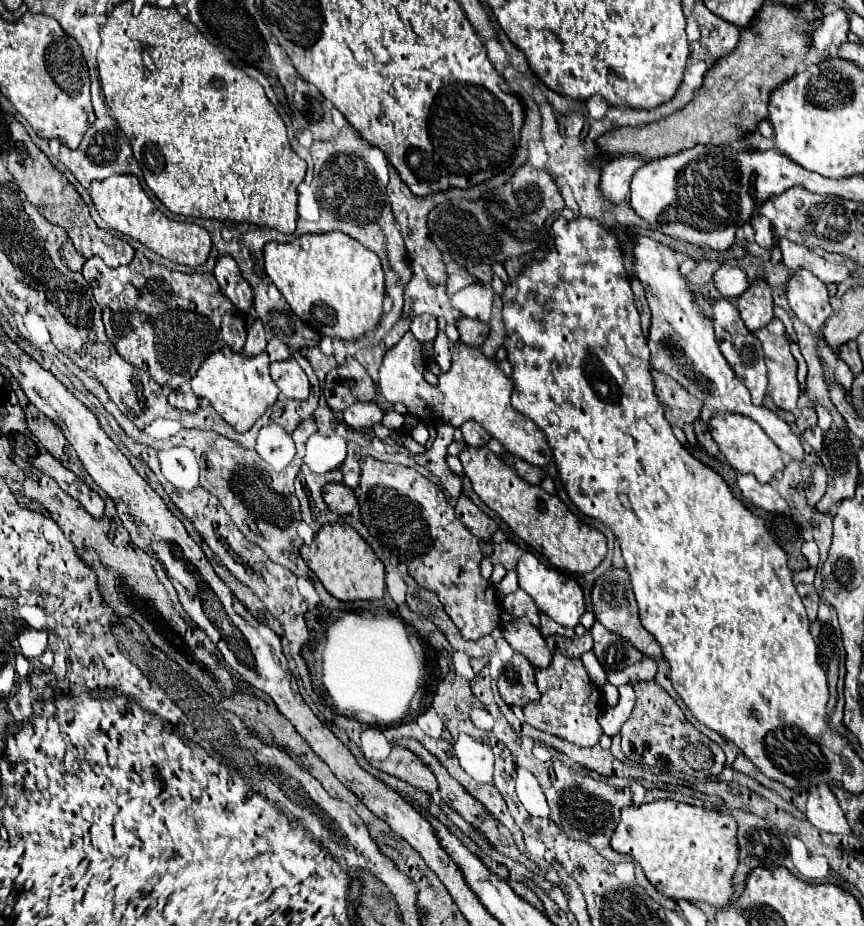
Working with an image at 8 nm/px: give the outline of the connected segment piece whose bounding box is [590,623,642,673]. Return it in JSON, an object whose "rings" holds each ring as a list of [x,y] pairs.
{"rings":[[[594,623],[590,633],[594,637],[592,651],[606,673],[626,669],[642,659],[642,655],[626,639],[620,639],[620,635],[604,629],[604,625]]]}

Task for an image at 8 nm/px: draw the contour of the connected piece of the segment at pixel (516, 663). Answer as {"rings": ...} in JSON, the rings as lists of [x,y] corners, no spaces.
{"rings":[[[514,653],[512,659],[502,667],[498,679],[498,691],[506,705],[526,707],[540,699],[540,691],[534,681],[534,667],[524,659],[524,655]]]}

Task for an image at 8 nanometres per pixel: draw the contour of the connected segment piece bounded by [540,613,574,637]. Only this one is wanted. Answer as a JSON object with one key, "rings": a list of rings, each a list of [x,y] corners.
{"rings":[[[540,613],[540,633],[542,633],[544,637],[550,637],[550,635],[564,635],[564,637],[572,637],[572,635],[574,635],[574,629],[566,629],[566,627],[562,627],[562,625],[554,623],[550,617],[546,617],[546,615],[542,615],[542,613]]]}

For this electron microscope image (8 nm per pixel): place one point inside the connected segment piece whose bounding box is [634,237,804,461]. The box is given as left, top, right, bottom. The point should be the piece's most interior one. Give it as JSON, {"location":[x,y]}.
{"location":[681,338]}

